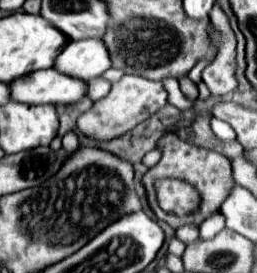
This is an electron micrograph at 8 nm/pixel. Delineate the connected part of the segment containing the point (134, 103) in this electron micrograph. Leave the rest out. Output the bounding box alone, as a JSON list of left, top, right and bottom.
[77,75,167,139]

